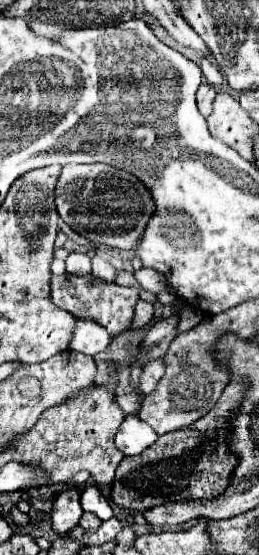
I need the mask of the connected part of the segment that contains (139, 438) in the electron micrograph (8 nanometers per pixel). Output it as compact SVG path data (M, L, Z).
M128 416L114 436L114 446L122 454L130 456L130 454L140 454L142 450L146 450L156 438L158 436L154 436L154 430L146 422L142 422L140 418Z

